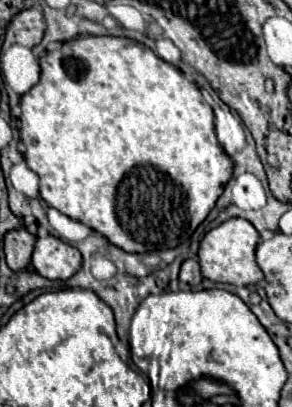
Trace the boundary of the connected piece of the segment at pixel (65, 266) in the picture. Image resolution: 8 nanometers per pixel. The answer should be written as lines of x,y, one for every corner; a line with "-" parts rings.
56,236
38,238
32,254
32,266
50,280
68,280
82,268
82,254

